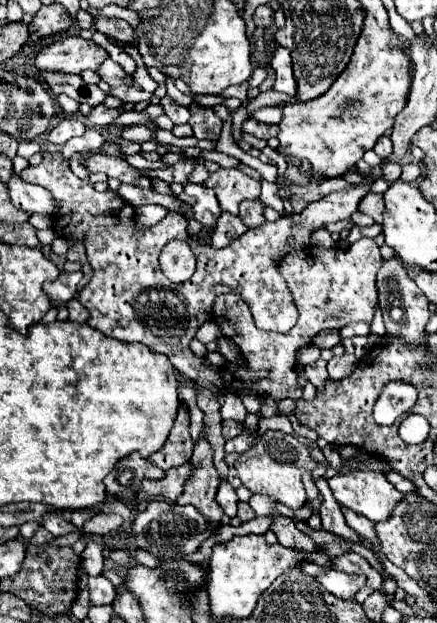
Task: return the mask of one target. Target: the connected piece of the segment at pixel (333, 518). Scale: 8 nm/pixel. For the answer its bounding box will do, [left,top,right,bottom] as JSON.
[316,477,360,543]

